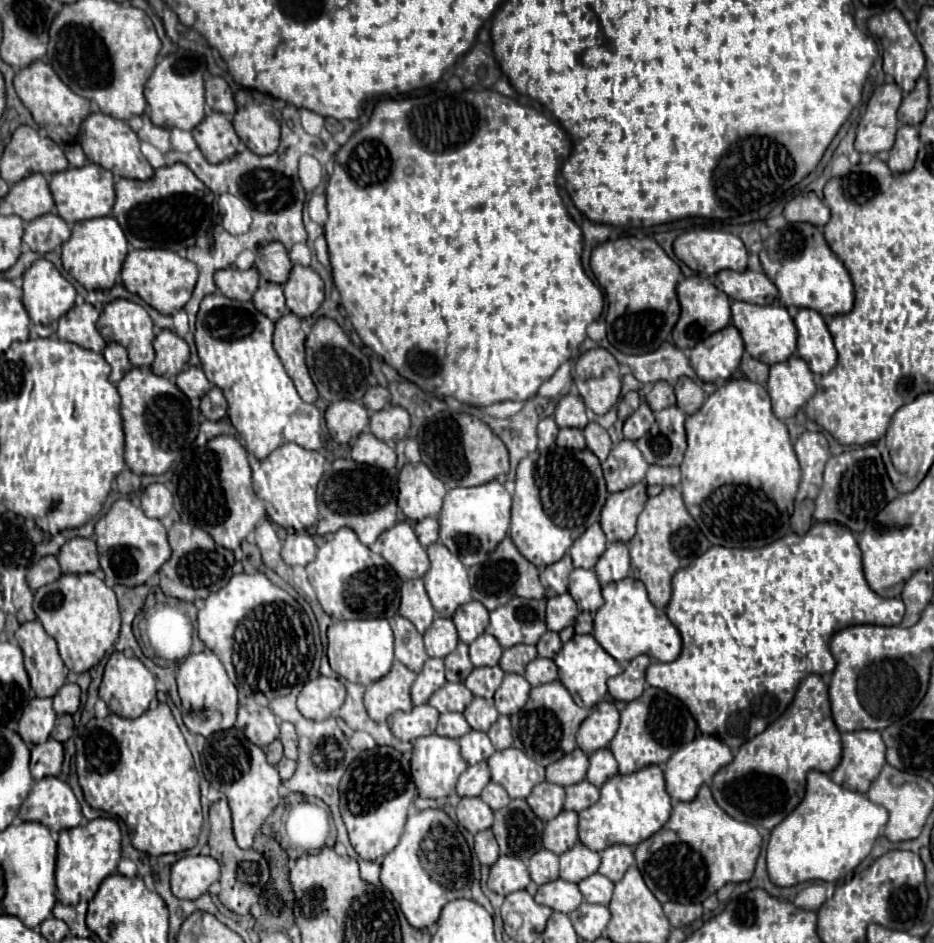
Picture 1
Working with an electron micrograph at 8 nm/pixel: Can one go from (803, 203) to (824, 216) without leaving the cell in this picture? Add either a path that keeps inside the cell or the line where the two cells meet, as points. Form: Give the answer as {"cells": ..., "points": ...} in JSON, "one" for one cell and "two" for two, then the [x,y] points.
{"cells":"one","points":[[820,220]]}

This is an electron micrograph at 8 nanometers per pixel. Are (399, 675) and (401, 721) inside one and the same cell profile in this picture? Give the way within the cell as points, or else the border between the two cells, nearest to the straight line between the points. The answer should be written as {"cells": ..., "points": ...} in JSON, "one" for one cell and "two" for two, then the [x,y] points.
{"cells":"two","points":[[389,720],[396,712],[411,712],[413,706]]}

